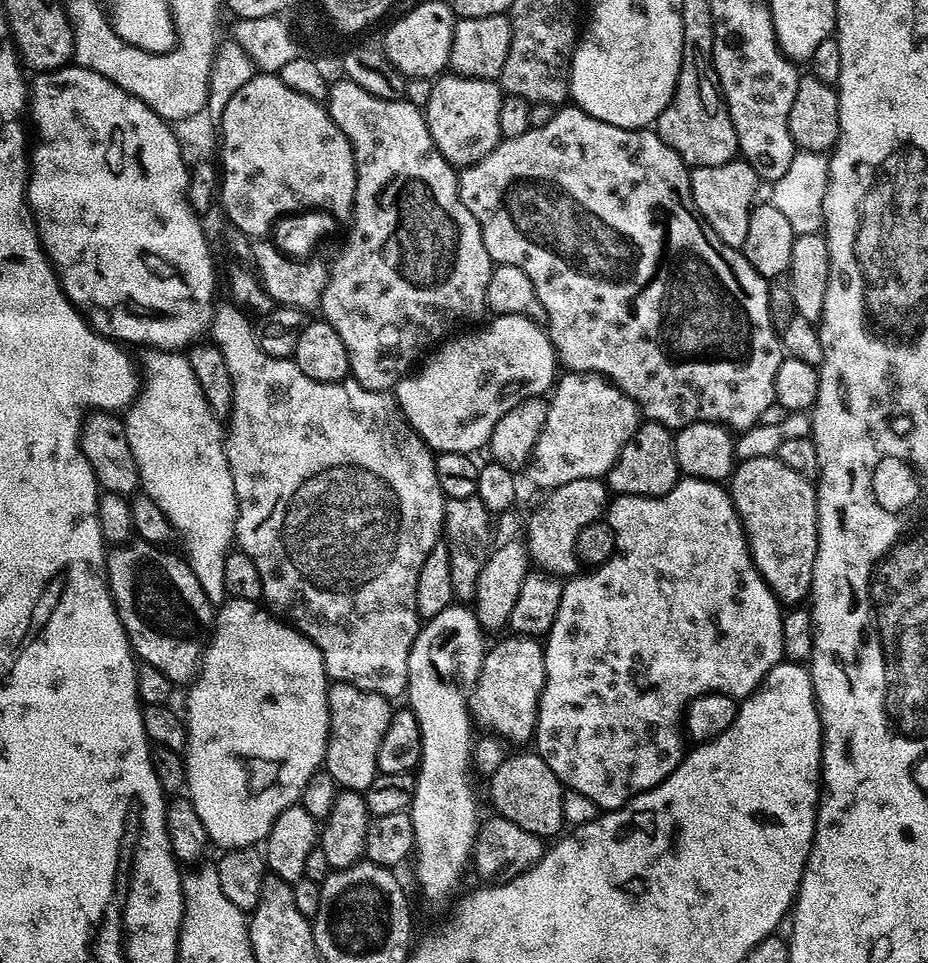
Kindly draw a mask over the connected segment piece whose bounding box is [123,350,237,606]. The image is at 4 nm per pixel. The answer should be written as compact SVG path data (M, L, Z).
M148 350L143 354L142 383L136 399L123 417L126 442L130 442L130 450L138 466L140 488L143 495L150 497L158 510L170 518L173 529L184 539L184 548L188 551L186 559L194 578L198 578L198 586L202 586L202 594L206 594L211 604L220 606L227 597L225 563L236 535L237 501L234 478L224 453L222 428L216 425L219 424L217 417L208 409L208 403L194 378L194 370L190 370L187 355L176 350Z

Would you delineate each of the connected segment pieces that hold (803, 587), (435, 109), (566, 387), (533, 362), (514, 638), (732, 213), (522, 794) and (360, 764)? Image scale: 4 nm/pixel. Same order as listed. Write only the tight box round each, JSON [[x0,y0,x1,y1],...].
[[730,456,818,605],[424,74,502,166],[526,371,641,490],[394,316,557,454],[470,634,544,746],[692,158,762,249],[487,751,566,838],[322,684,394,793]]

